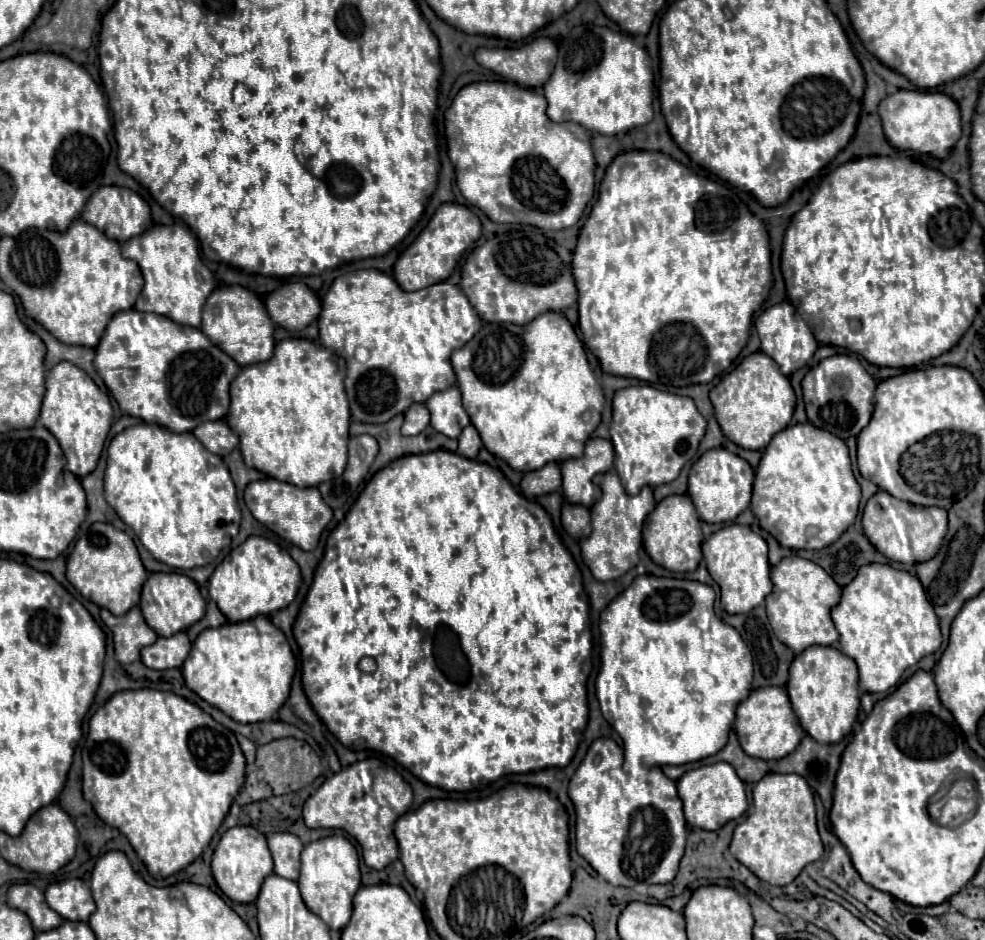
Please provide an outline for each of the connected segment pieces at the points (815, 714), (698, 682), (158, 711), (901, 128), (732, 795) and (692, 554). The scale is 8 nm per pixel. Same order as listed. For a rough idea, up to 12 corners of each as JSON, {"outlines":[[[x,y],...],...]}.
{"outlines":[[[833,646],[791,662],[787,694],[817,742],[843,740],[859,674]],[[639,576],[601,614],[627,766],[727,744],[753,662],[711,586]],[[117,692],[83,796],[155,880],[211,842],[245,780],[193,702]],[[897,90],[879,104],[891,146],[945,160],[961,136],[943,92]],[[727,762],[677,780],[693,828],[717,830],[747,812],[741,778]],[[687,494],[667,496],[643,526],[665,570],[701,562],[701,520]]]}

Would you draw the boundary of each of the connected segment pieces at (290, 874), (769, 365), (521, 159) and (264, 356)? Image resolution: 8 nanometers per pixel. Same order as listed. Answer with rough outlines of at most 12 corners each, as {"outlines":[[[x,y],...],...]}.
{"outlines":[[[289,832],[269,838],[275,874],[299,878],[303,842]],[[763,352],[709,398],[723,434],[763,450],[797,404]],[[461,88],[445,112],[469,204],[563,230],[595,192],[591,132],[539,90]],[[223,286],[201,330],[239,366],[265,362],[275,326],[257,294]]]}

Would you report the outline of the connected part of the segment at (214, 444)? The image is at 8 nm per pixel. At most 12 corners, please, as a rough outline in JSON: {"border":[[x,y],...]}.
{"border":[[225,420],[205,422],[195,438],[213,454],[227,456],[239,436]]}

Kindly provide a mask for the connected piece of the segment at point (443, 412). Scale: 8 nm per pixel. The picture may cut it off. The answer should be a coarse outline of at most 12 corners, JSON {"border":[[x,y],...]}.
{"border":[[457,386],[433,394],[425,406],[431,426],[459,438],[471,424]]}

